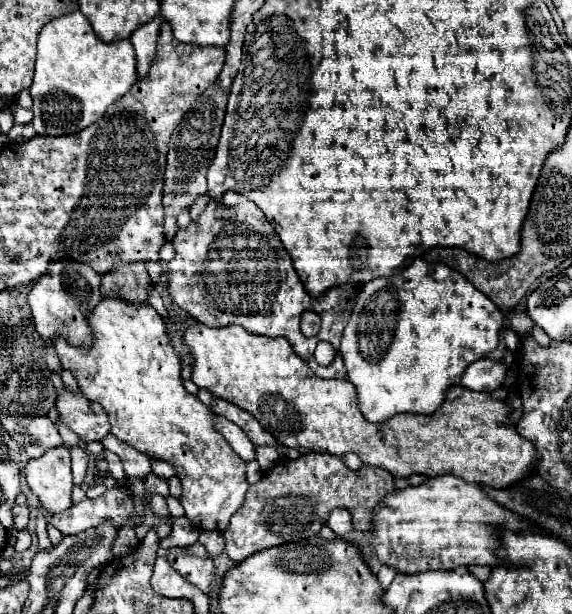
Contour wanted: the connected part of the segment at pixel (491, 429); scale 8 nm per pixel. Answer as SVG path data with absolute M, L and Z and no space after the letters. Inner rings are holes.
M202 323L190 325L184 335L186 345L194 355L194 373L192 381L208 389L214 397L230 401L244 411L252 413L260 425L278 439L284 447L296 449L298 453L328 453L328 455L344 455L356 453L364 465L374 465L390 471L394 477L410 477L414 473L426 477L438 475L456 475L464 481L488 485L494 489L502 489L514 485L516 481L526 479L538 463L538 455L534 445L528 439L522 439L516 427L510 423L512 409L500 401L492 399L490 393L472 391L466 387L452 387L446 395L446 401L434 415L410 415L400 413L394 419L384 423L368 423L358 405L356 405L356 389L350 381L334 381L320 379L306 367L306 363L294 353L286 339L266 339L260 335L246 333L242 327L206 327Z

